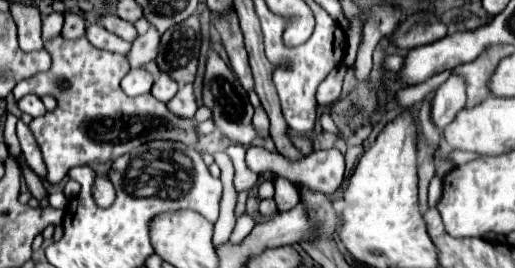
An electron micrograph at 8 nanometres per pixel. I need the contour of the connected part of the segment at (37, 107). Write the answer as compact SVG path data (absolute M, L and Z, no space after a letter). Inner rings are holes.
M33 94L23 96L23 98L19 100L19 108L21 108L21 112L31 114L33 118L43 116L43 114L47 112L47 110L45 110L45 106L43 106L43 102L41 102L41 98L39 98L39 96L33 96Z

